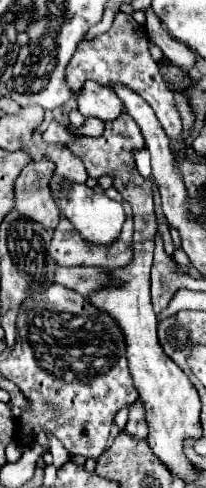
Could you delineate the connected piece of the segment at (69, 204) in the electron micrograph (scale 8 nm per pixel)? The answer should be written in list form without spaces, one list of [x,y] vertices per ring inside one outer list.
[[[77,183],[63,185],[63,199],[59,201],[59,209],[73,223],[73,227],[81,233],[83,239],[87,239],[91,243],[97,243],[97,245],[99,243],[101,245],[113,243],[119,237],[123,221],[125,221],[125,211],[123,211],[121,203],[109,199],[107,195],[97,195],[85,183],[81,183],[81,185],[77,185]]]

